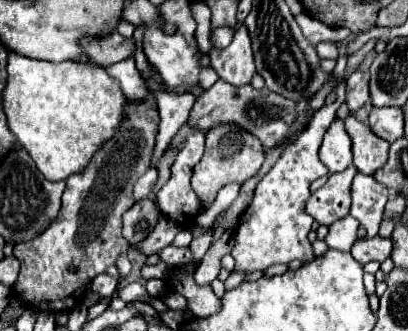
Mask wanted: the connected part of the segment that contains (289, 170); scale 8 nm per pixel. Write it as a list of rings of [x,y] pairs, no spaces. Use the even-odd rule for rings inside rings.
[[[337,83],[335,93],[337,93],[337,101],[333,105],[325,105],[321,111],[315,113],[315,117],[311,119],[307,129],[303,129],[297,135],[297,139],[291,141],[283,149],[277,163],[257,183],[255,197],[253,197],[251,205],[247,207],[245,215],[241,215],[239,227],[235,231],[235,245],[231,251],[231,255],[237,261],[235,271],[251,273],[251,271],[267,269],[275,263],[289,263],[293,259],[299,259],[305,263],[305,261],[313,259],[311,243],[307,239],[313,219],[305,213],[305,201],[311,195],[309,185],[317,177],[323,177],[327,173],[327,167],[321,163],[317,151],[321,147],[325,131],[329,129],[329,125],[335,119],[337,109],[345,101],[345,83]]]

